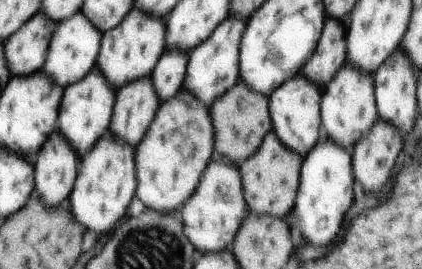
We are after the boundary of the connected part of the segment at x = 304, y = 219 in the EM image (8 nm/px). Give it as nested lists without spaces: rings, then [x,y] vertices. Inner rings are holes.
[[[327,137],[304,155],[296,204],[292,208],[292,216],[296,218],[294,228],[300,232],[304,242],[322,248],[336,238],[344,212],[352,202],[352,172],[352,153],[349,150],[344,152],[344,148]]]

